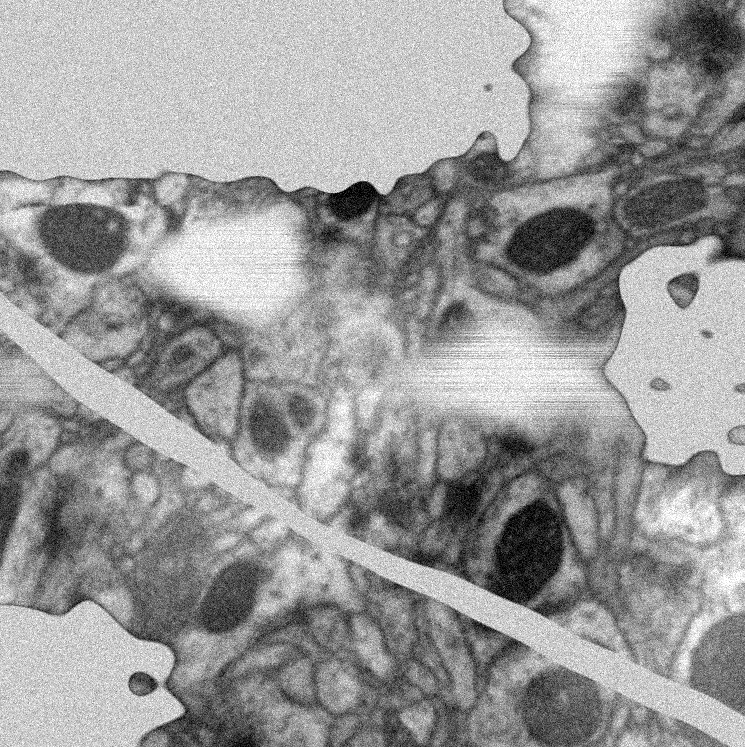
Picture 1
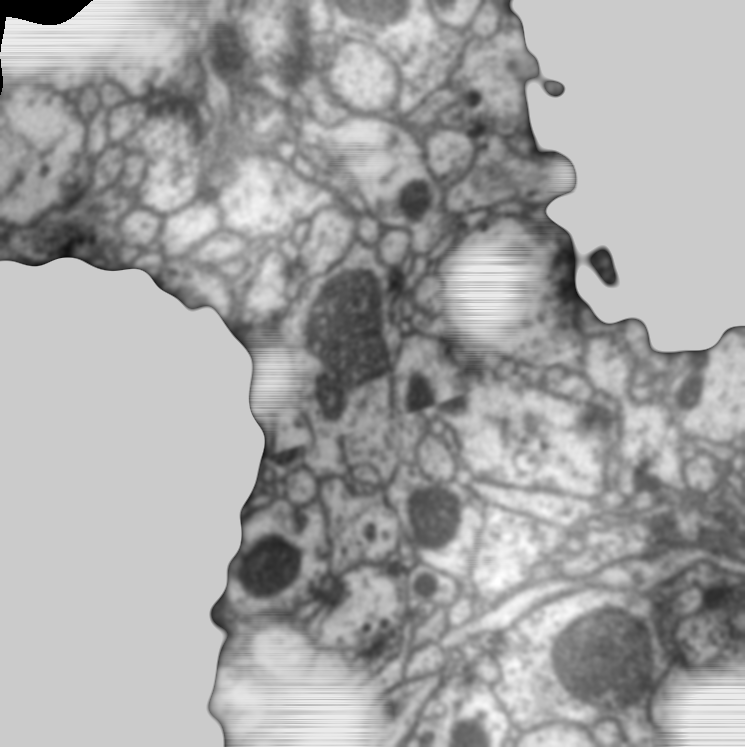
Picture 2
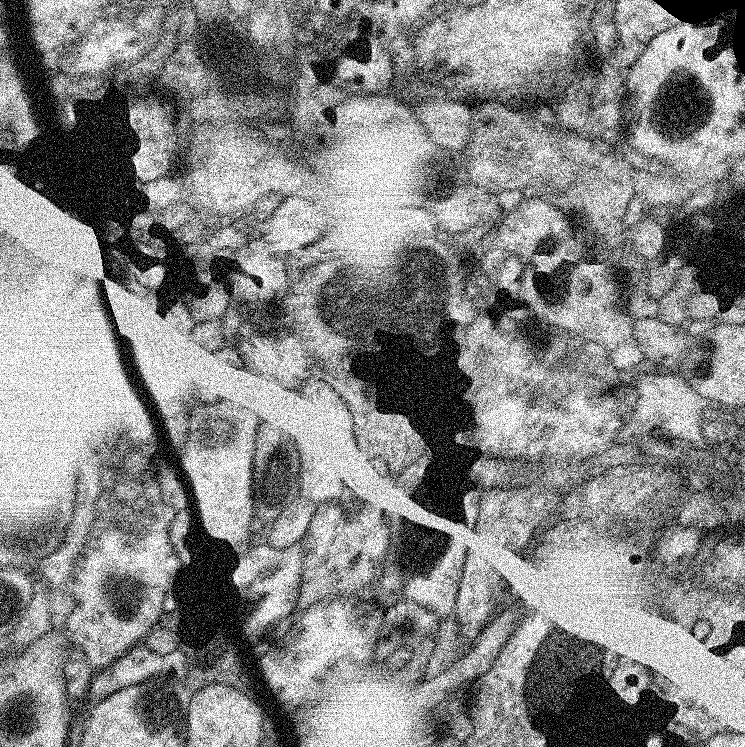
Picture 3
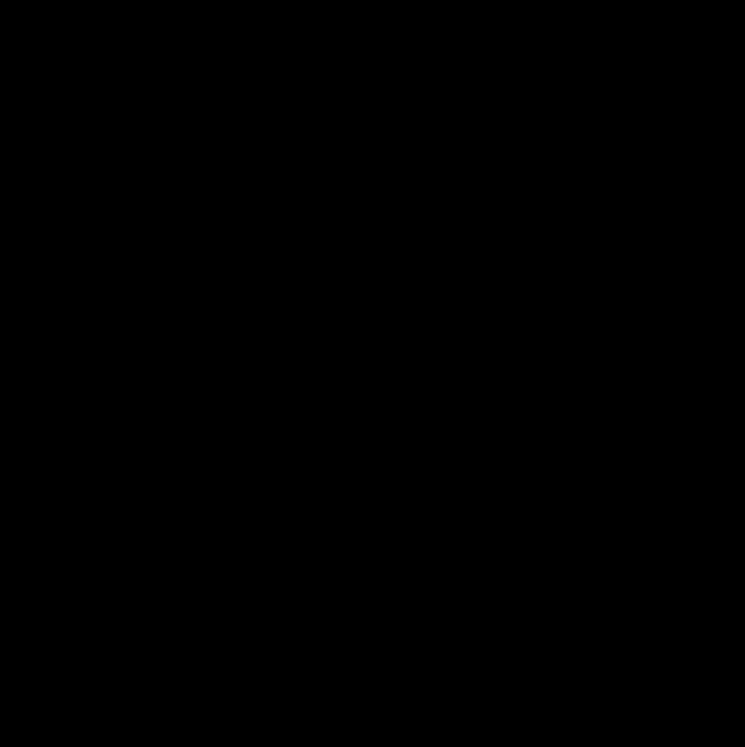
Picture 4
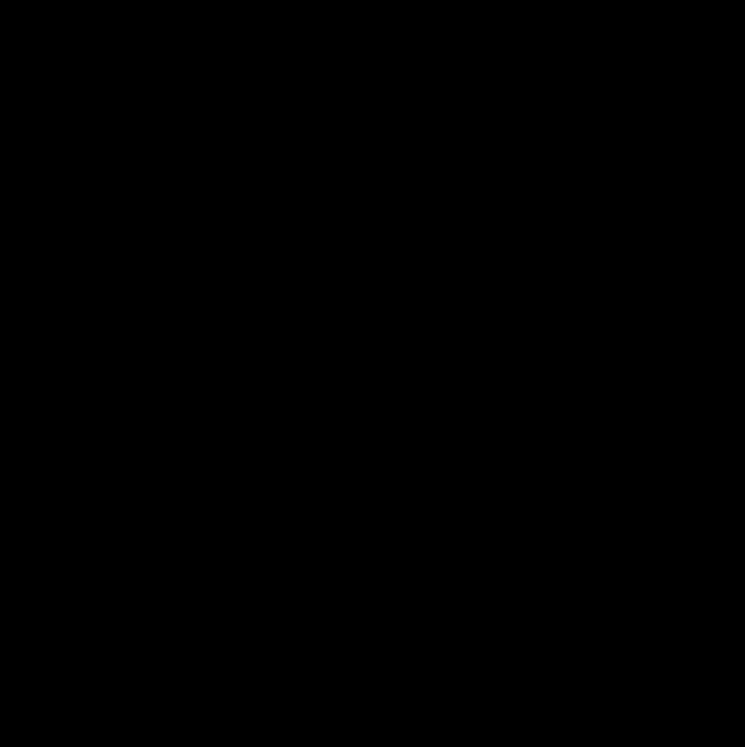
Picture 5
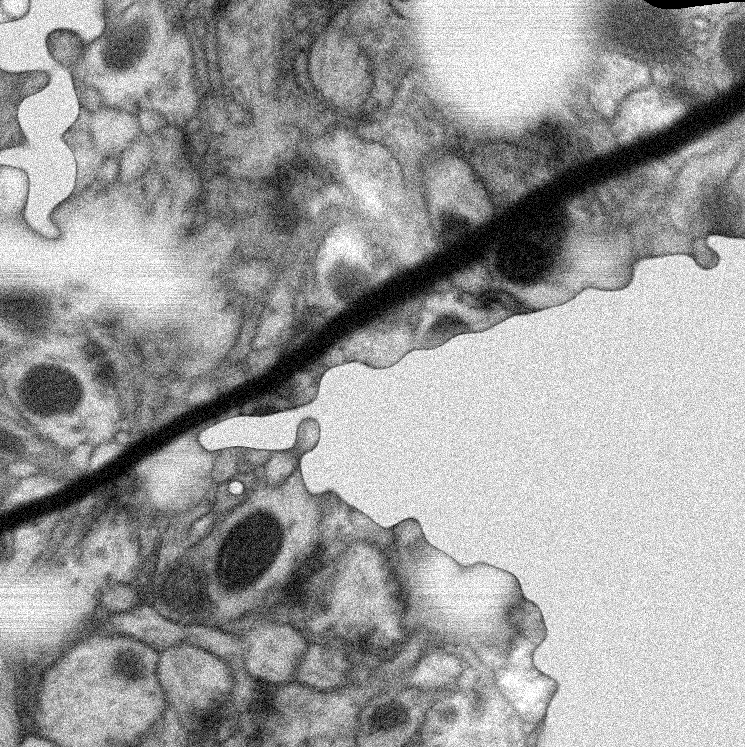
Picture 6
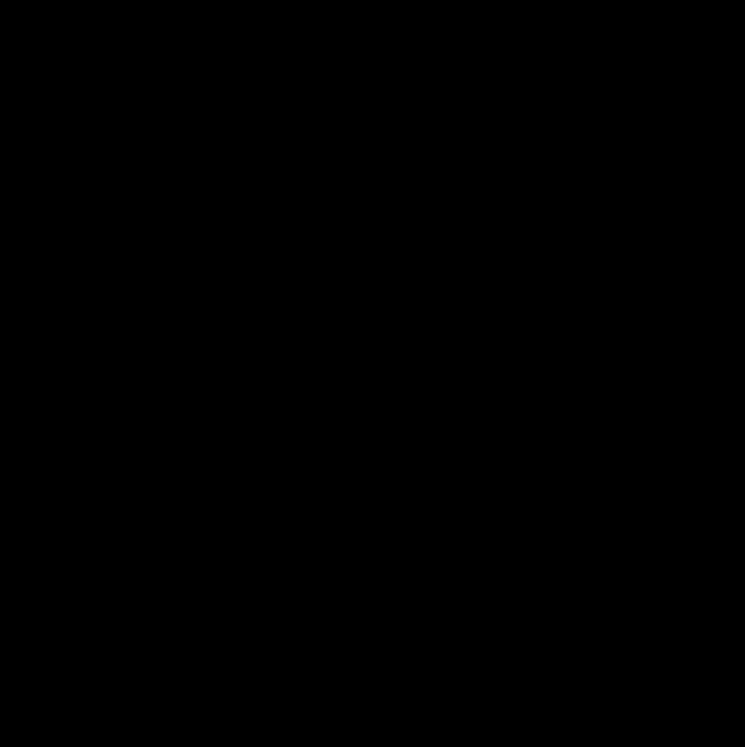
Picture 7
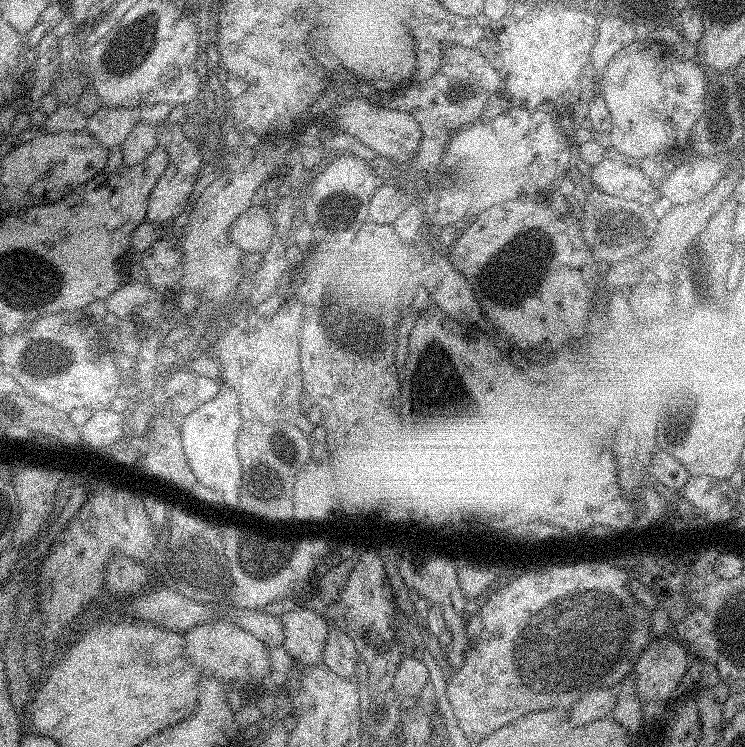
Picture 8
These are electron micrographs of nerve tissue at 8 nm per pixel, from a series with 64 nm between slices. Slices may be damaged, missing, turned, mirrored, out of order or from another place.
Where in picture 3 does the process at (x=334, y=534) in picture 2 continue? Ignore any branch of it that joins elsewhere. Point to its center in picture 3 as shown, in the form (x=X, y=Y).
(x=347, y=553)

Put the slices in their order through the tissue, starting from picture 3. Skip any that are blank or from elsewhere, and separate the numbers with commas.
3, 2, 6, 8, 1

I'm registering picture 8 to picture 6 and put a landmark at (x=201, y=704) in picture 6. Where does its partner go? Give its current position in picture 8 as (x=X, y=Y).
(x=243, y=681)

